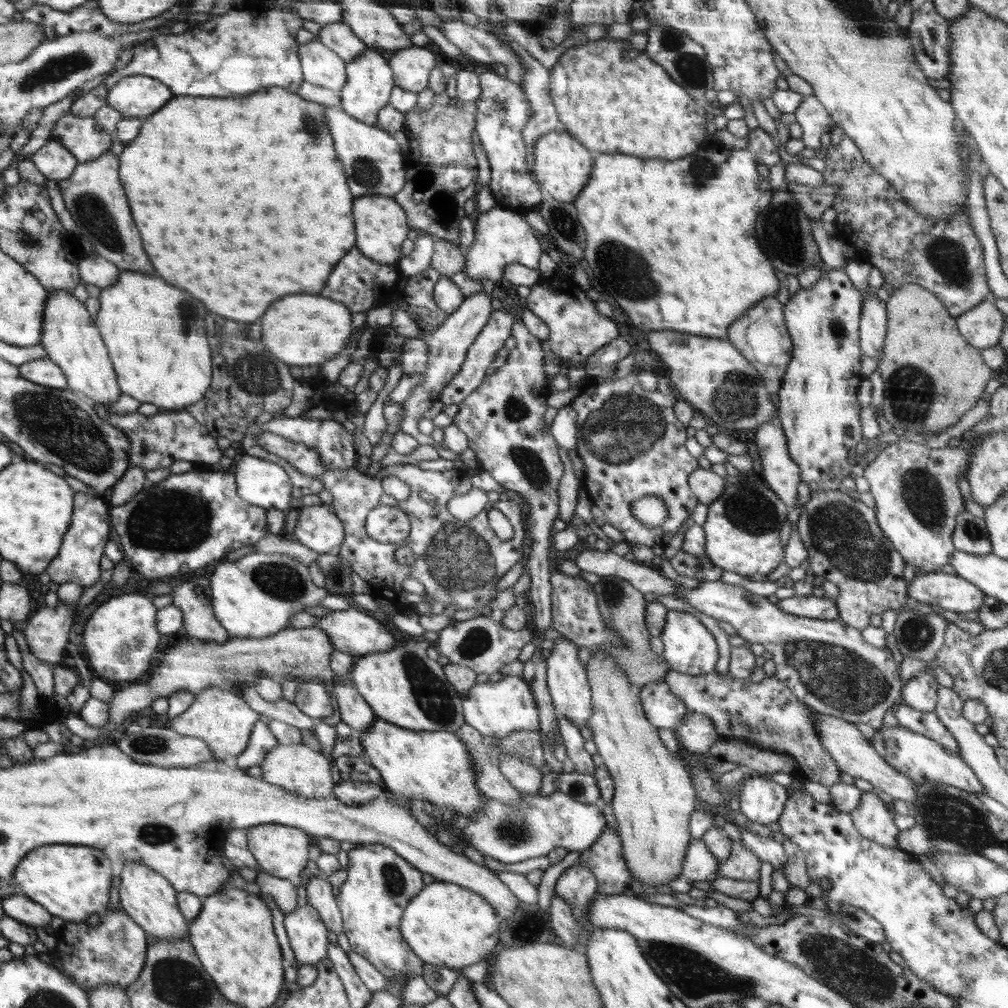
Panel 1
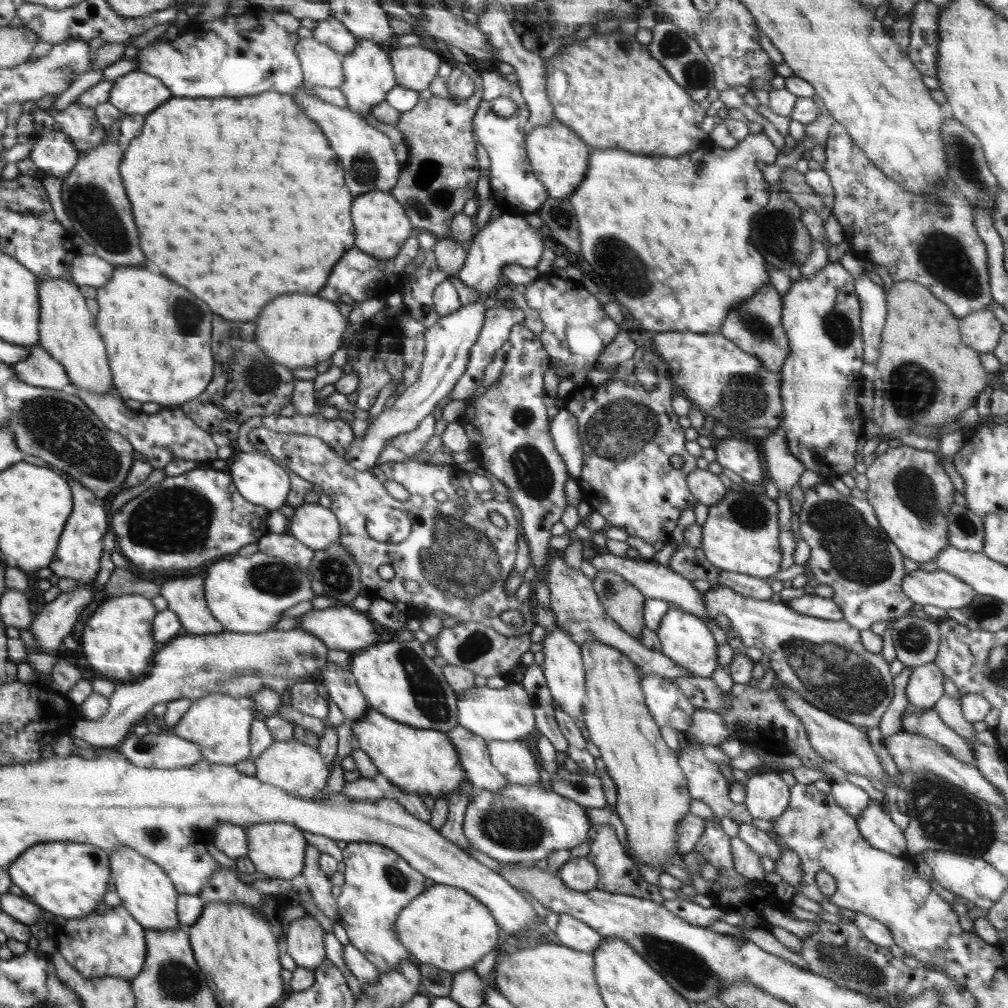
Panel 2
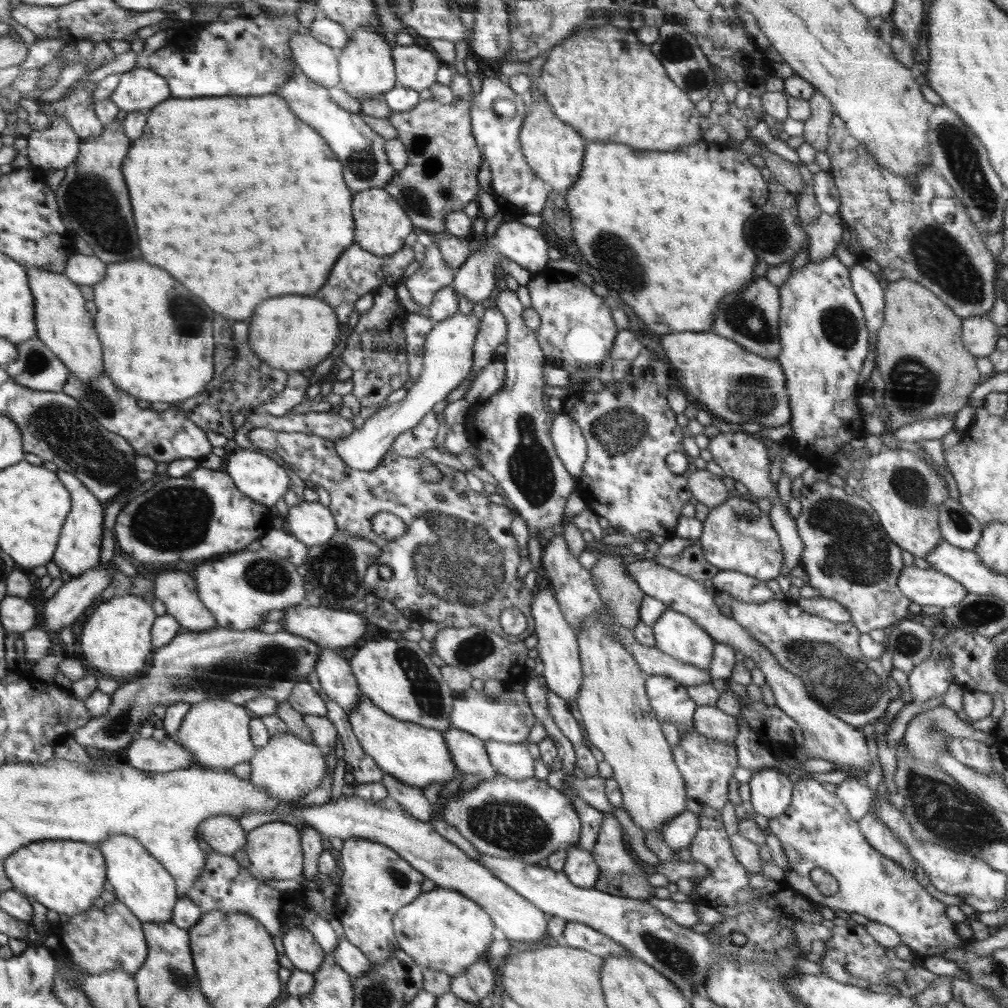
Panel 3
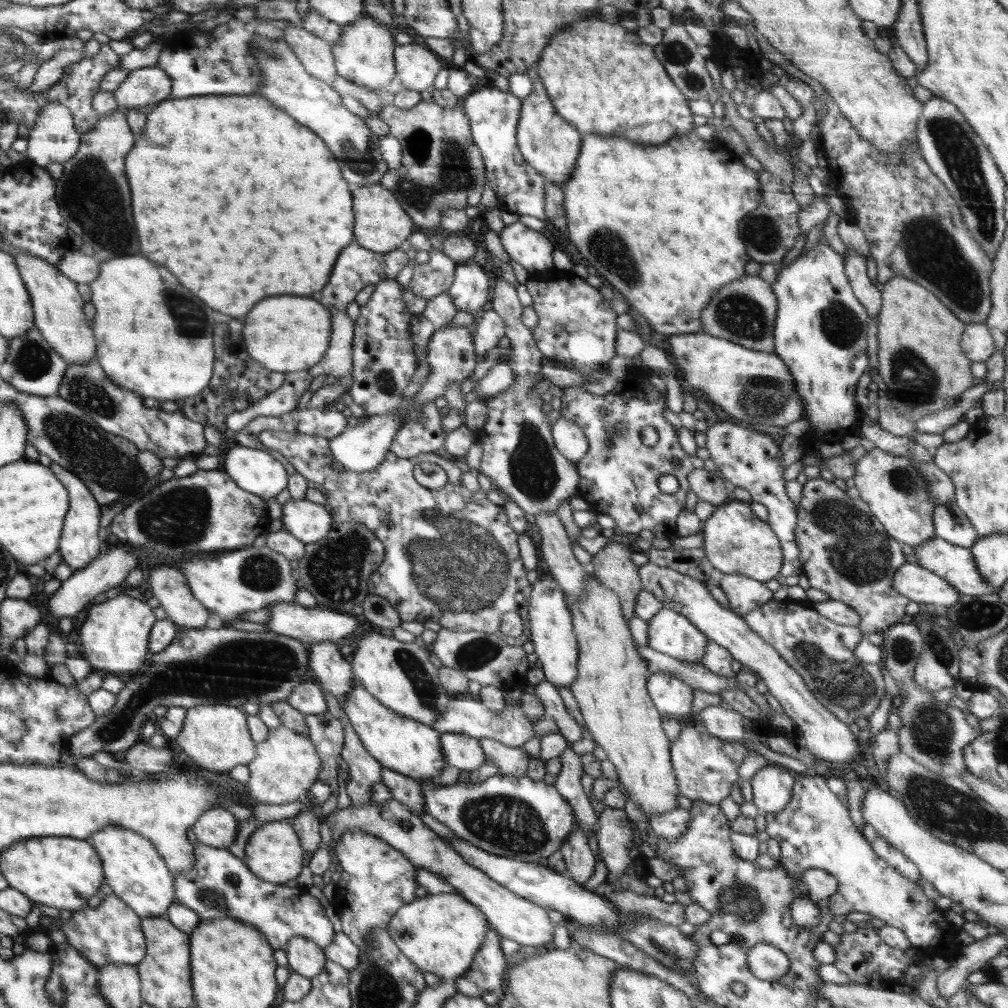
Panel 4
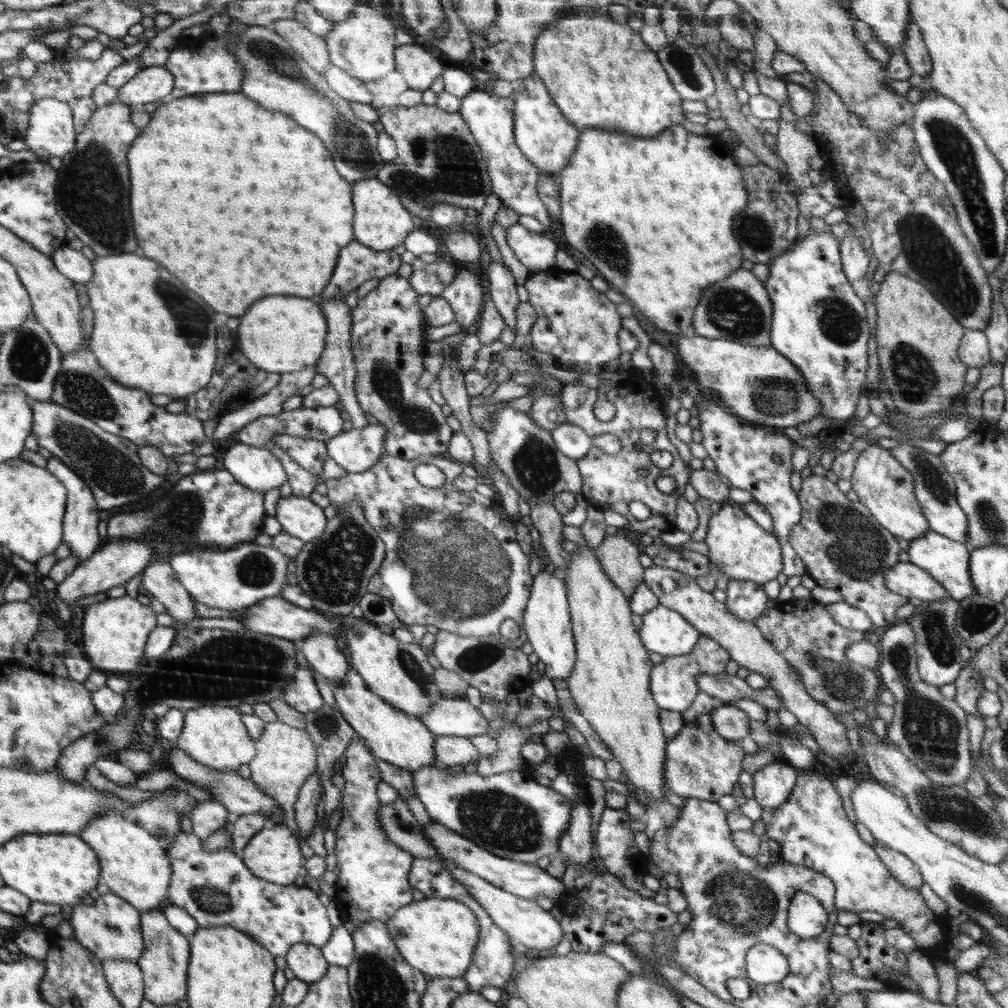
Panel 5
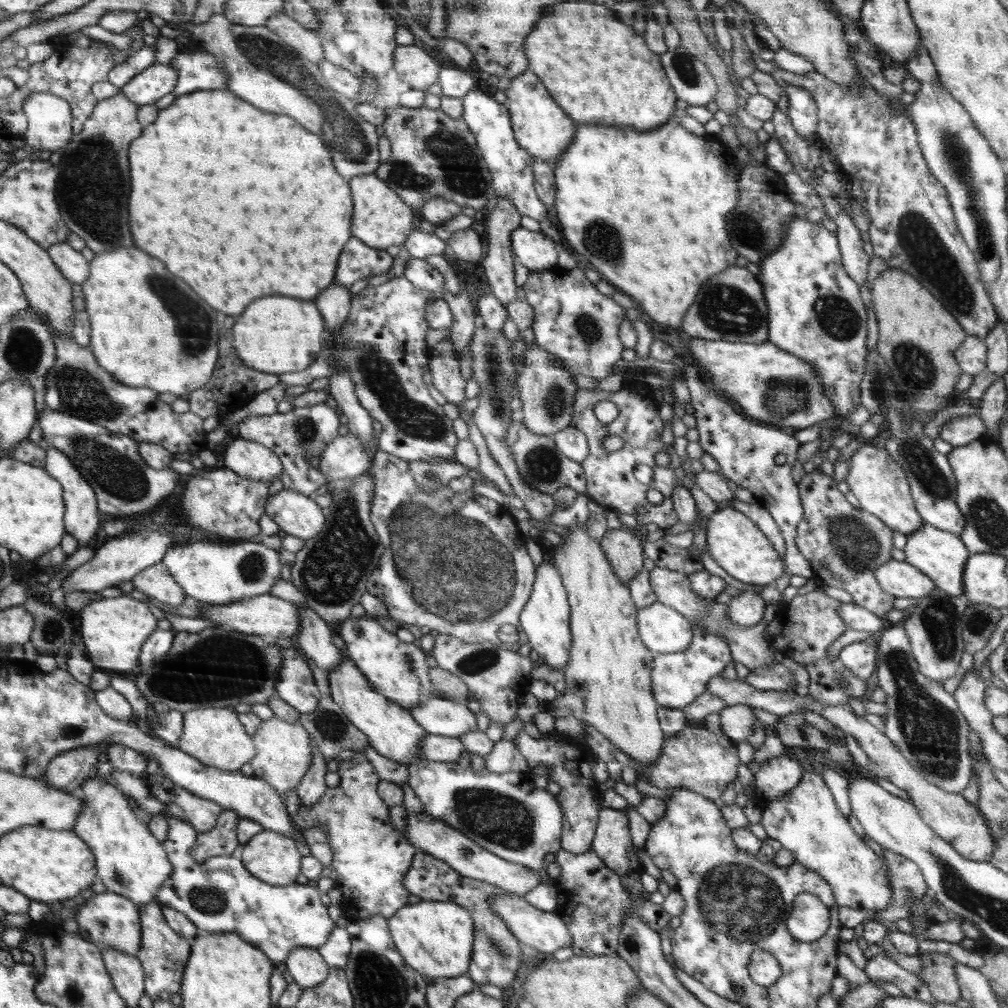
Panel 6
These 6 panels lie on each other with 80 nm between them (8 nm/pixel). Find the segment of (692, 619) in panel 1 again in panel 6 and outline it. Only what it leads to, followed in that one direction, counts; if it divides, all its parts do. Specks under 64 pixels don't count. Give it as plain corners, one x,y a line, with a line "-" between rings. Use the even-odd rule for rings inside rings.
654,602
637,612
639,638
652,654
678,653
692,643
691,623
673,608

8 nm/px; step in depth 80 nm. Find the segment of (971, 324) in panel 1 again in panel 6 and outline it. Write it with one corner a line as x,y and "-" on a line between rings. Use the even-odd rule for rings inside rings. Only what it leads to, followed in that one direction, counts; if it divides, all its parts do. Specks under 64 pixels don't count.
967,335
954,354
964,374
974,376
987,368
987,346
985,341
978,337

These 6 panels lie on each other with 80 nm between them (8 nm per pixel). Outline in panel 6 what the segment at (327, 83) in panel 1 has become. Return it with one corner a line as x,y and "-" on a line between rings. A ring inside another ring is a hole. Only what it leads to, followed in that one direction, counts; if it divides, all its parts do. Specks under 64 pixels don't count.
285,14
270,17
269,23
264,25
282,38
292,49
306,57
306,60
320,64
325,60
324,46
316,34
310,32
300,22

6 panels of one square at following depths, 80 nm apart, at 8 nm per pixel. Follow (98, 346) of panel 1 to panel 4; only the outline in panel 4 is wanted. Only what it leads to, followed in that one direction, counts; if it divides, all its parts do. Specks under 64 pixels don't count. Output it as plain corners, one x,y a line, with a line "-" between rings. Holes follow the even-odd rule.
15,250
12,254
25,285
28,286
29,295
32,297
33,311
36,313
35,327
40,331
44,340
68,364
87,364
97,358
97,340
94,340
92,328
84,316
84,302
77,289
77,281
70,280
60,269
44,260
34,256
32,252

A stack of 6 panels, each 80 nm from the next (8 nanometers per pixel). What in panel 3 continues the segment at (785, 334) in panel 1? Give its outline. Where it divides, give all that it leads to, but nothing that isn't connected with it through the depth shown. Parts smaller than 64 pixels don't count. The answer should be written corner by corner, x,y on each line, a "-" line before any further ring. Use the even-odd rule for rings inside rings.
755,277
744,289
728,294
713,316
712,332
743,346
764,358
775,360
782,352
779,339
779,312
781,300
778,287
772,285
766,277

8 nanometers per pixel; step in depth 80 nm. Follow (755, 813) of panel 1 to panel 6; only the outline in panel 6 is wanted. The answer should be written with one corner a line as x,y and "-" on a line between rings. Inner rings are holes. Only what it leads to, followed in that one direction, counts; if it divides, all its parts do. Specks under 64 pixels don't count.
789,753
778,758
769,758
755,773
755,792
762,802
774,802
789,793
791,788
802,780
805,773
800,760

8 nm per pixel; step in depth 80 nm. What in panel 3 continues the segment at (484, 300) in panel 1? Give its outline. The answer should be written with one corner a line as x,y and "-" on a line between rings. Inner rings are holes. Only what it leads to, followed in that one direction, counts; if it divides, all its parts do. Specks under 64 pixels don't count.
460,311
449,319
435,323
425,338
423,354
423,371
415,384
407,389
403,400
376,410
362,427
354,429
353,434
337,440
335,449
338,456
350,467
369,471
384,462
398,435
417,426
427,412
438,402
446,399
448,394
467,378
473,367
473,344
477,338
480,320
474,311
462,314

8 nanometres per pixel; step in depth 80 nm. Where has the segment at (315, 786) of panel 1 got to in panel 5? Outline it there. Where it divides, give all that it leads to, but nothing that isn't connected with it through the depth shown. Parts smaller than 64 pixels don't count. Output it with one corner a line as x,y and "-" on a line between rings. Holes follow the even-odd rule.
277,720
276,722
267,723
263,735
256,741
256,747
256,758
254,758
252,762
248,764
248,766
250,766
250,771
252,771
252,776
250,776
250,779
252,779
258,785
258,788
261,788
261,791
264,792
266,796
273,796
272,799
274,799
283,809
285,820
288,824
288,827
290,828
290,831
292,831
293,834
296,834
296,832
298,832
298,836
300,836
298,826
295,821
294,808
296,807
299,792
301,792
301,787
303,786
303,784
305,784
308,779
310,779
310,777
314,775
314,773
317,772
318,760
316,745
313,743
313,739
309,736
309,733
307,733
305,730
302,730
301,728
294,728
293,726
288,726
287,724
284,724
283,722

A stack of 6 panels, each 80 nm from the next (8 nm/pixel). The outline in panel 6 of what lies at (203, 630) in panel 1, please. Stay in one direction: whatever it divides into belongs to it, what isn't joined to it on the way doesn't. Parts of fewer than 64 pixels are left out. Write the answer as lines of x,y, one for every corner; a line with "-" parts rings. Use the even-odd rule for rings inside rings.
163,563
146,568
131,580
136,590
142,591
156,603
178,608
186,597
184,589
174,580

